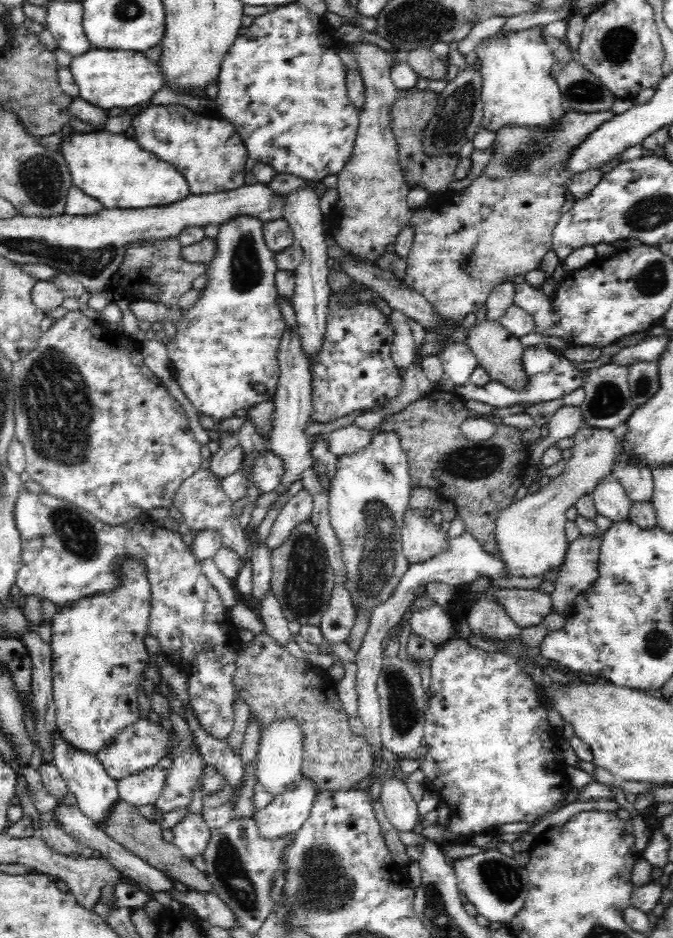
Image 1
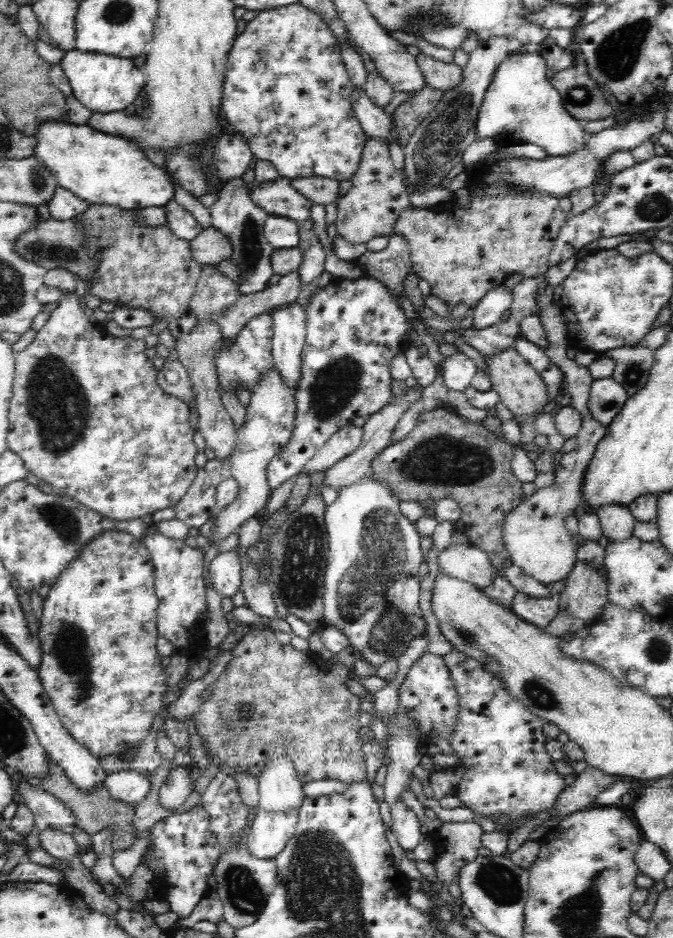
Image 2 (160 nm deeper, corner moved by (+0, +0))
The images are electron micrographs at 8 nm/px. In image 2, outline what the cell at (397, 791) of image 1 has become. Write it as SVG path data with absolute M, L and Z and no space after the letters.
M398 801L391 808L391 816L392 830L398 844L402 850L413 852L425 835L425 830L416 814L410 811L402 801Z

